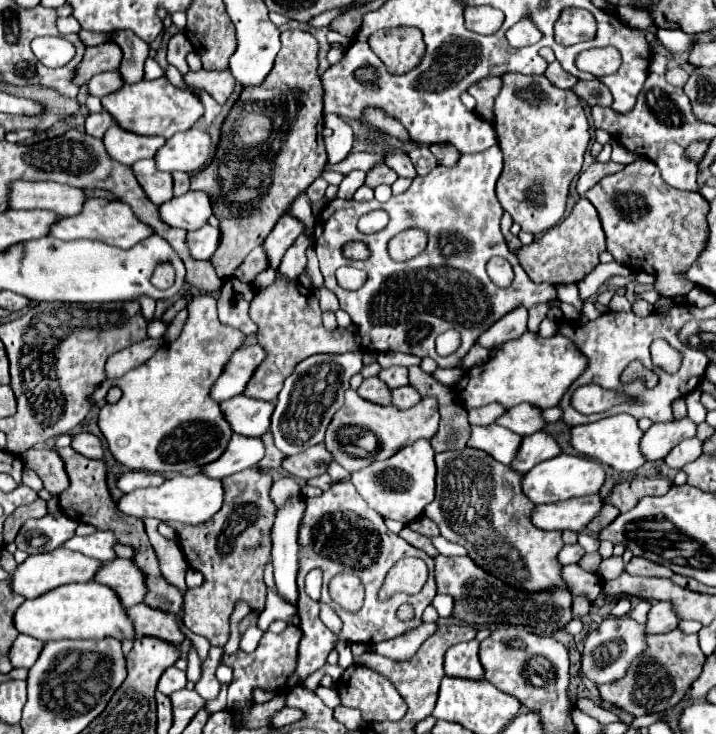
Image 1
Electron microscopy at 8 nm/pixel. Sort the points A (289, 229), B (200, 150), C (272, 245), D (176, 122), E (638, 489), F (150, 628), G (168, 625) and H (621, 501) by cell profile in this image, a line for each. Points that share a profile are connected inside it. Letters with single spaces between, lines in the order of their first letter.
A C
B
D
E H
F G

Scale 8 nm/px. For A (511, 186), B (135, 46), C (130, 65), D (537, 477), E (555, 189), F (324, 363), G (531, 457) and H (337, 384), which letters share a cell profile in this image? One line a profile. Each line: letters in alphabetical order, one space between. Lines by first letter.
A E
B C
D
F H
G

